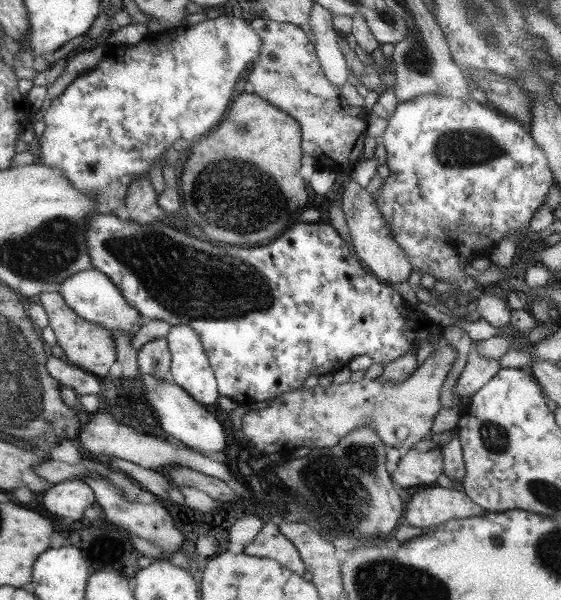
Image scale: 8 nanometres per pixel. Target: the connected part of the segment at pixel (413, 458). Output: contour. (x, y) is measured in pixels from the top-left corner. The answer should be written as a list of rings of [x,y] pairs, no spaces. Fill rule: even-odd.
[[[439,446],[421,451],[409,449],[400,457],[391,476],[400,489],[416,486],[435,486],[435,478],[442,473],[443,455]]]

